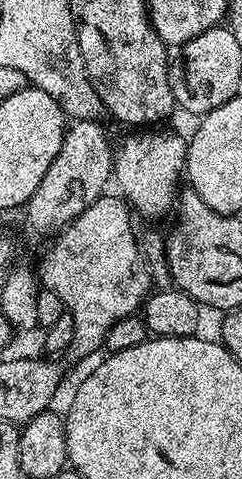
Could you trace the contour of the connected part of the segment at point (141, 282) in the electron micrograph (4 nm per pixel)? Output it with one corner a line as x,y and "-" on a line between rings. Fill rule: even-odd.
118,195
99,196
97,202
89,206
89,210
85,210
58,232
39,260
38,283
46,291
57,294
64,309
73,314
74,351
91,352
94,348
102,349
111,327
121,322
121,318
136,315
152,291
151,275
143,260
143,252
139,249
137,231
131,225
131,216
133,217
132,209

